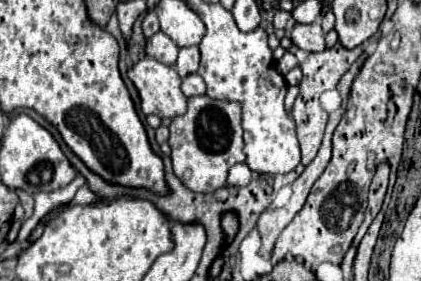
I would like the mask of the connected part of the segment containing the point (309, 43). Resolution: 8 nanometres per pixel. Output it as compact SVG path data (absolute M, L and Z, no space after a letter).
M318 21L310 23L310 25L302 25L302 23L296 23L292 33L290 33L290 39L296 47L304 49L304 51L324 51L326 45L324 45L324 31L320 27Z

